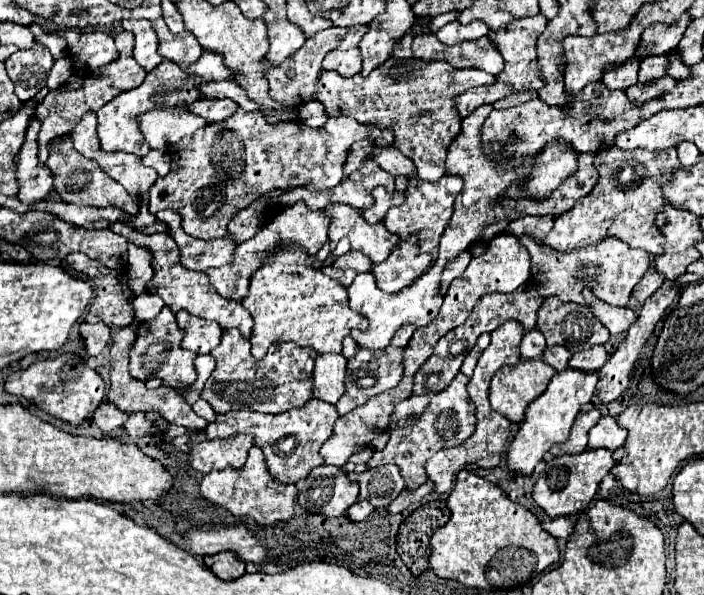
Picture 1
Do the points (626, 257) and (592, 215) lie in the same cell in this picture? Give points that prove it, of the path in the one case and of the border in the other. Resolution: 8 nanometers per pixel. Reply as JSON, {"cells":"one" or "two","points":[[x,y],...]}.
{"cells":"two","points":[[583,248],[599,244],[601,241],[612,237],[623,240],[630,248],[645,250],[648,254],[651,254],[652,258]]}

